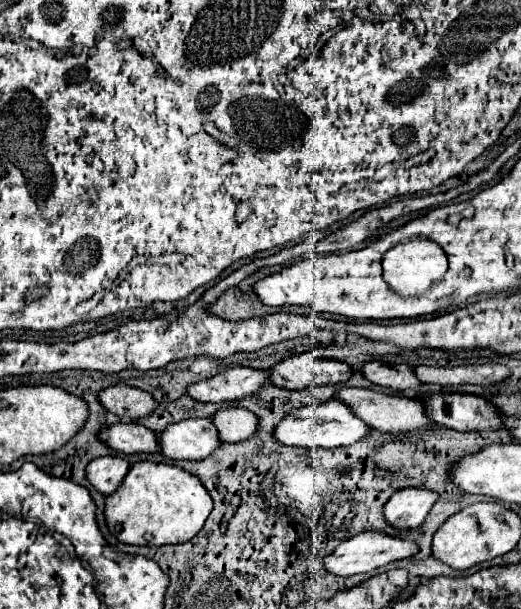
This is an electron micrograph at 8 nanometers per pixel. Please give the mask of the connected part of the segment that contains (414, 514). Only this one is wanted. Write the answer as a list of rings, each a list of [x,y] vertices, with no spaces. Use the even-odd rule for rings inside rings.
[[[426,488],[398,490],[386,502],[384,516],[398,530],[418,528],[426,520],[426,516],[430,514],[436,502],[438,502],[438,494]]]

